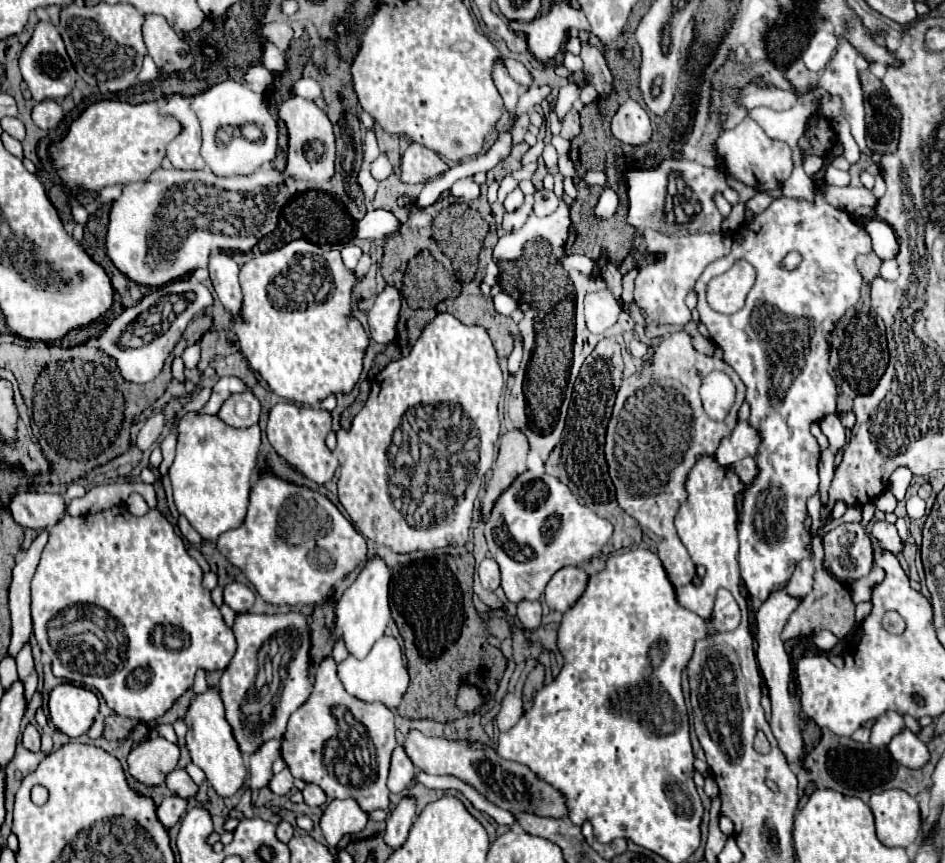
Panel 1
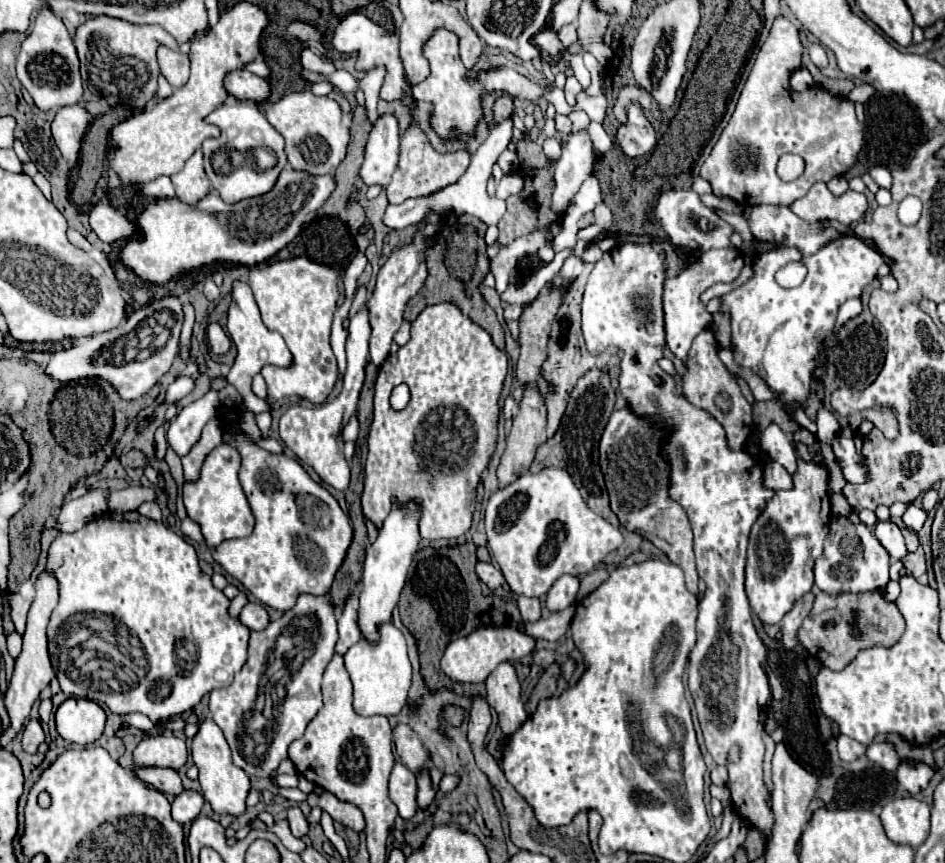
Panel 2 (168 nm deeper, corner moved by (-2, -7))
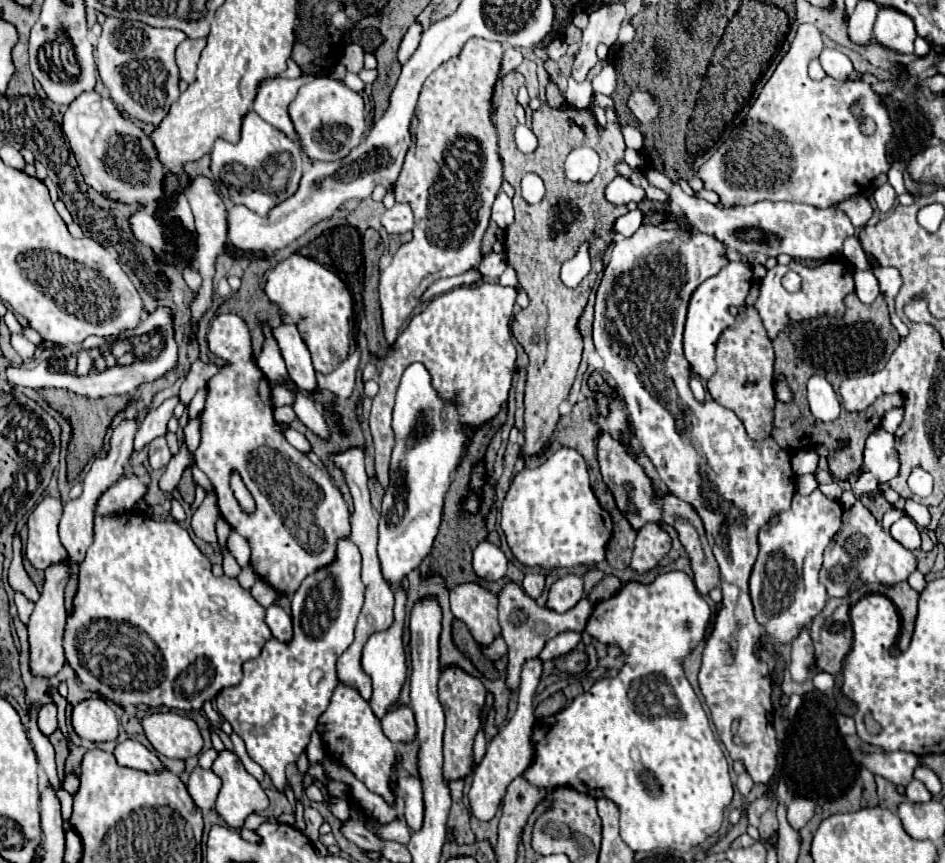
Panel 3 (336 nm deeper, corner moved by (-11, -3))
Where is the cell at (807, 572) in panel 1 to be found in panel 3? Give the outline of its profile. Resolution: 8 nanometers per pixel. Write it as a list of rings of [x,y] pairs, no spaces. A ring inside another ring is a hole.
[[[808,628],[800,630],[800,636],[792,642],[792,664],[790,674],[796,682],[804,682],[808,676],[808,668],[814,664],[814,646]]]

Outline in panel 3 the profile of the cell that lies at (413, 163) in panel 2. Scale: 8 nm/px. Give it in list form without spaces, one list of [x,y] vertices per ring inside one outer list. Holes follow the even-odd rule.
[[[472,38],[460,50],[460,56],[444,62],[422,84],[416,112],[412,118],[412,148],[404,160],[404,168],[394,184],[396,202],[406,202],[414,210],[412,240],[402,244],[394,254],[390,266],[380,274],[380,306],[384,338],[388,346],[396,342],[400,328],[410,318],[424,290],[446,276],[458,276],[482,262],[480,242],[490,220],[490,206],[502,184],[502,164],[498,158],[498,138],[490,118],[490,100],[498,84],[502,46],[484,38]]]

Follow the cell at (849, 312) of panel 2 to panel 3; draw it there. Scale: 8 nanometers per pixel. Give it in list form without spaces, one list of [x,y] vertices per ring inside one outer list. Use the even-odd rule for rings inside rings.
[[[856,270],[854,272],[854,282],[856,282],[856,294],[864,304],[872,304],[876,300],[876,296],[880,294],[878,278],[872,272]]]

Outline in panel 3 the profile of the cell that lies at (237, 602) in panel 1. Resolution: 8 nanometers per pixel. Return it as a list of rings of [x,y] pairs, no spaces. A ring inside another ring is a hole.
[[[272,604],[266,608],[264,622],[268,624],[274,638],[278,638],[282,642],[288,642],[292,638],[292,620],[278,604]]]

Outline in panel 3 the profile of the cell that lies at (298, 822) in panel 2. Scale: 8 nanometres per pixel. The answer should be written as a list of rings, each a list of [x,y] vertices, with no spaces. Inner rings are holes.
[[[306,807],[304,810],[304,820],[306,820],[306,830],[304,830],[304,834],[312,840],[312,842],[316,842],[318,840],[318,828],[322,826],[322,816],[320,816],[320,812],[318,810],[314,810],[312,807]]]

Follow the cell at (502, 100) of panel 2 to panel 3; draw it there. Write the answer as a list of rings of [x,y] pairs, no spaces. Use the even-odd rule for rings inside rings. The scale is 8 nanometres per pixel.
[[[518,72],[504,76],[494,124],[498,130],[500,156],[504,160],[504,180],[516,188],[516,218],[506,228],[504,242],[506,260],[516,270],[520,286],[530,298],[530,306],[520,310],[512,322],[512,334],[524,346],[530,358],[524,398],[524,444],[520,448],[520,456],[528,458],[542,452],[544,444],[552,436],[560,418],[558,406],[568,398],[568,392],[574,384],[582,356],[582,336],[576,330],[576,322],[588,302],[598,270],[602,270],[602,254],[610,238],[614,236],[614,220],[618,216],[624,216],[628,208],[612,206],[604,198],[606,184],[616,176],[614,166],[624,158],[624,140],[620,126],[616,124],[616,114],[608,112],[608,128],[604,130],[596,124],[596,118],[590,110],[576,110],[570,106],[550,108],[548,104],[544,104],[533,114],[532,119],[532,130],[538,136],[540,146],[534,154],[522,154],[514,146],[514,128],[518,124],[514,116],[516,94],[522,84],[524,76]],[[578,146],[596,148],[596,152],[600,154],[600,172],[592,182],[580,184],[580,190],[574,190],[574,184],[564,176],[564,160],[570,150]],[[528,172],[538,174],[546,186],[546,194],[538,204],[528,204],[520,194],[520,180]],[[584,242],[590,244],[592,270],[576,288],[566,288],[560,280],[560,266],[566,260],[574,258],[580,244]]]

